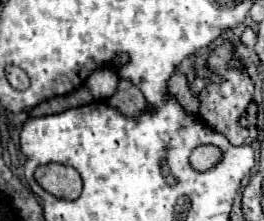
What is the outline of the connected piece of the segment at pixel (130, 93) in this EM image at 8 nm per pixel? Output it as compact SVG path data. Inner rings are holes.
M121 80L117 92L107 100L107 104L121 110L125 116L135 116L145 108L145 96L139 88L135 88L133 84L125 84L125 80Z

